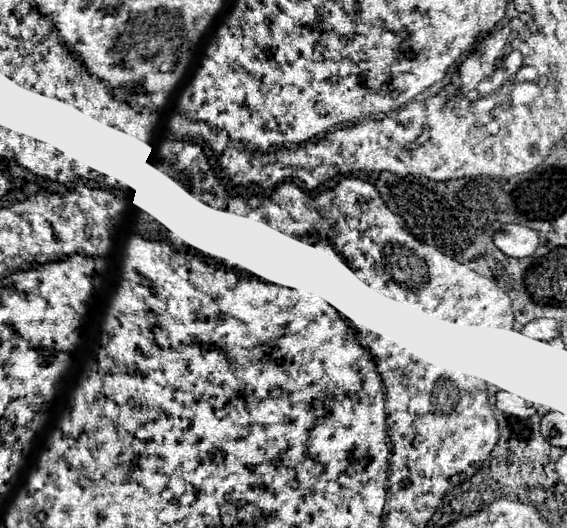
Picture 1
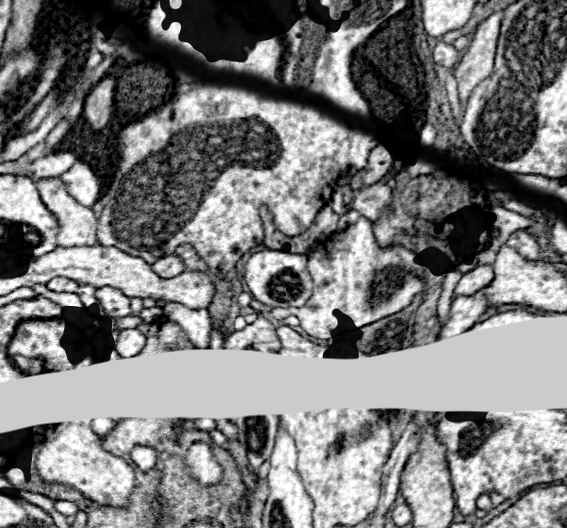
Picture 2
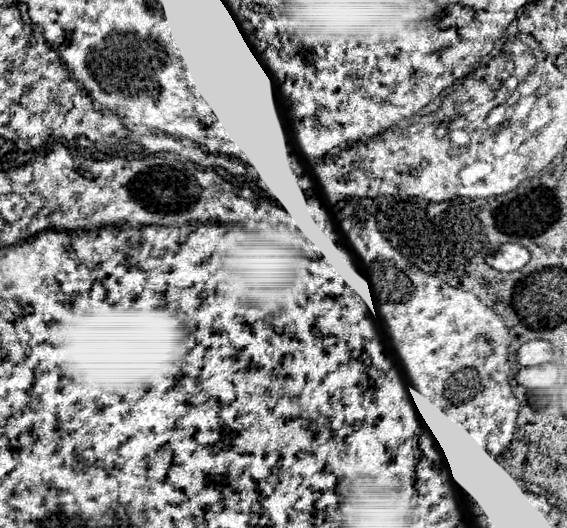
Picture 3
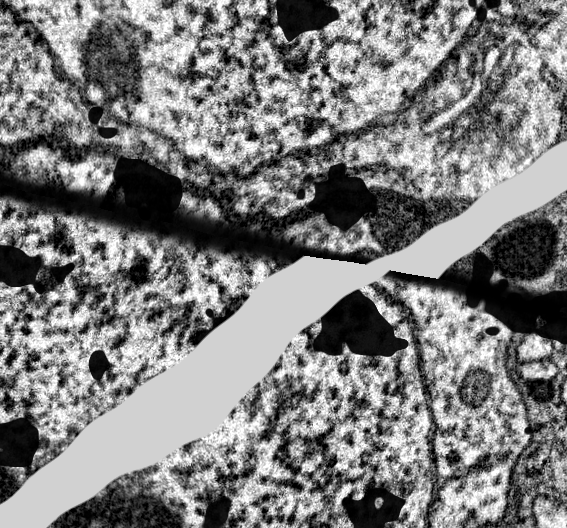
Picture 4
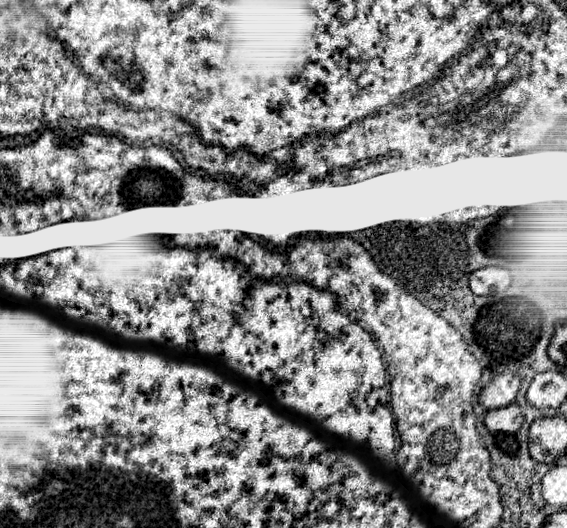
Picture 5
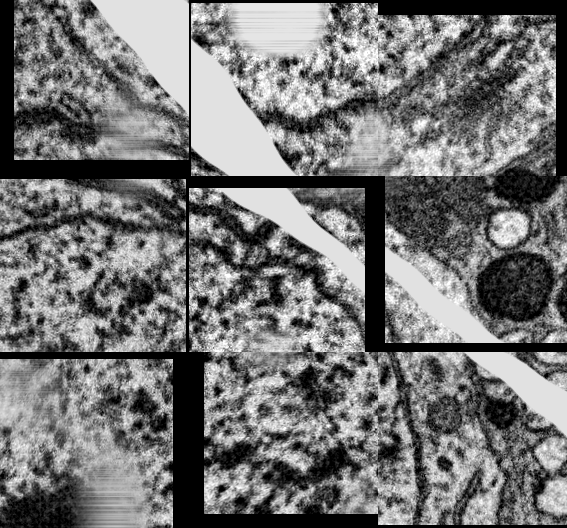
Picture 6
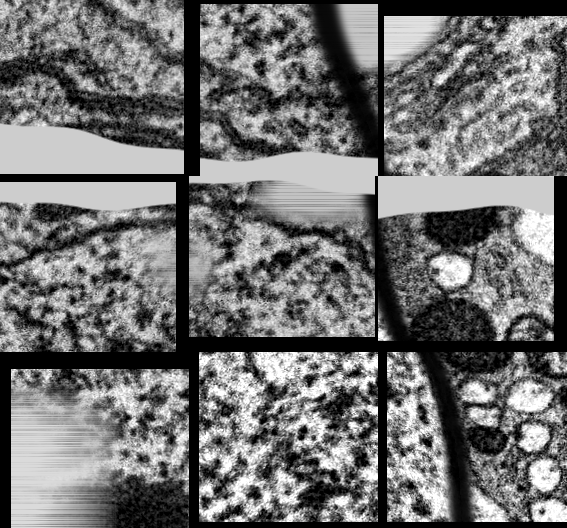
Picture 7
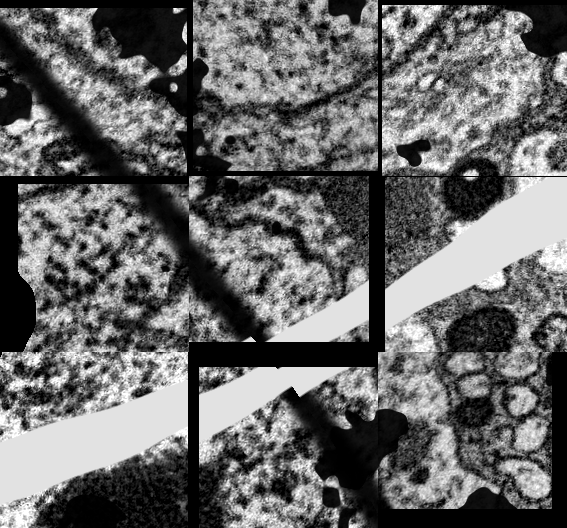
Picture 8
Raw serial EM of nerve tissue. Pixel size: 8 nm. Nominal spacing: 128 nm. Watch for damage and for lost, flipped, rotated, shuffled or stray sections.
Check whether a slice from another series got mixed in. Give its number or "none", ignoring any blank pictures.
2

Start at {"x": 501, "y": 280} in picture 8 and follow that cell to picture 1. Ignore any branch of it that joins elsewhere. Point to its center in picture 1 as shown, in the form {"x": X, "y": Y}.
{"x": 517, "y": 242}

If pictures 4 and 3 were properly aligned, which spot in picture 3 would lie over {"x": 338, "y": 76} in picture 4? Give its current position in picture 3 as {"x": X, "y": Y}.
{"x": 349, "y": 69}

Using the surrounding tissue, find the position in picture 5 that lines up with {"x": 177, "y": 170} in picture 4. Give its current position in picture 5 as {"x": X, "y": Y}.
{"x": 192, "y": 156}

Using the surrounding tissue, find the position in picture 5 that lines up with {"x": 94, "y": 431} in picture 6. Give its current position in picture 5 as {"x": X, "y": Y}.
{"x": 138, "y": 396}

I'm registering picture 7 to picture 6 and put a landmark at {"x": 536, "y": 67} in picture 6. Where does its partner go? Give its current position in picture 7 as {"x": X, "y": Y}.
{"x": 525, "y": 63}

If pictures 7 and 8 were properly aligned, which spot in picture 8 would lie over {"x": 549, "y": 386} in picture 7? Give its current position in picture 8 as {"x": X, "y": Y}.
{"x": 543, "y": 352}

